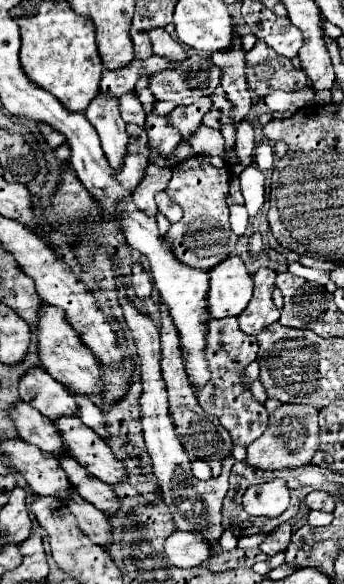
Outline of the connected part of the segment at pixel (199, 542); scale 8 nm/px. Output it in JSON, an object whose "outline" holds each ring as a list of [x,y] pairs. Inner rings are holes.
{"outline":[[[175,530],[165,540],[165,556],[177,568],[195,568],[211,558],[211,546],[193,532]]]}

